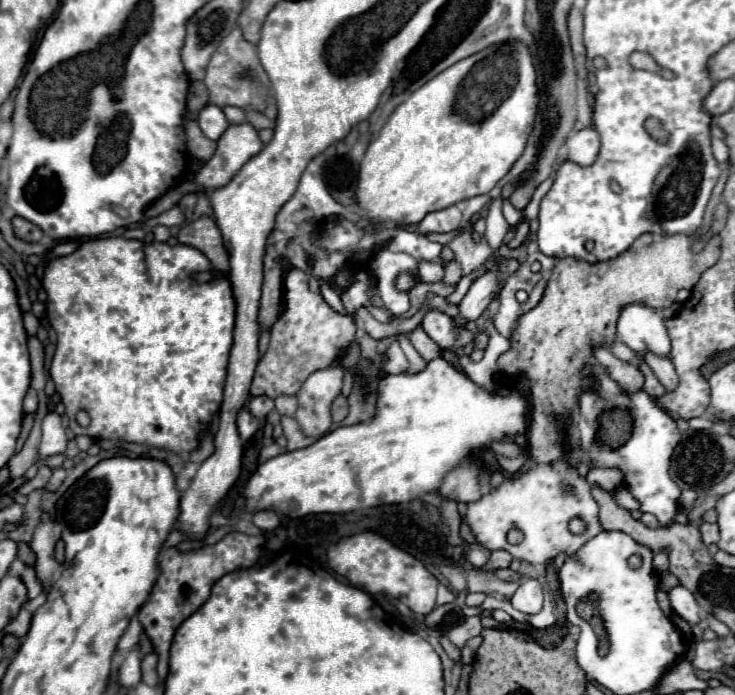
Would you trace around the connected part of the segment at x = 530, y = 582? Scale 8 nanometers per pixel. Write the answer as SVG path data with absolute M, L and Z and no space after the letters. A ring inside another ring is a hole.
M527 579L519 585L519 589L515 591L515 595L511 597L511 603L515 609L523 611L523 613L539 613L541 605L543 605L543 587L537 579Z

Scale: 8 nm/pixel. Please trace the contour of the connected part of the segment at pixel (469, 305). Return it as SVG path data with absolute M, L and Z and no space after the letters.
M503 259L497 269L487 271L485 275L481 275L471 289L467 291L467 295L463 297L463 301L459 303L459 317L455 317L455 323L459 327L465 325L465 321L475 321L493 299L497 299L497 293L501 293L505 281L519 269L519 263L515 259Z

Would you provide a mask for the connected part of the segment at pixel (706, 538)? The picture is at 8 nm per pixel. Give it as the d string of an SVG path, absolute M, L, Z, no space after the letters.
M701 523L699 531L703 535L703 543L705 545L711 545L711 543L719 541L719 527L717 527L717 523Z

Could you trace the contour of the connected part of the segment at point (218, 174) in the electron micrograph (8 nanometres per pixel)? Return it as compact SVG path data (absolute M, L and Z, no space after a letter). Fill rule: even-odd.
M251 123L229 125L217 143L215 155L199 169L195 181L205 189L223 187L261 149L263 143Z

